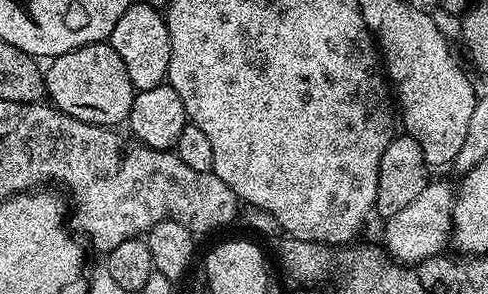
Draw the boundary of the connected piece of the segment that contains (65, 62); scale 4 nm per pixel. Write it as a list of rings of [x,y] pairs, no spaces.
[[[108,42],[80,46],[68,54],[60,54],[45,65],[46,95],[49,103],[64,114],[80,122],[118,126],[125,121],[132,110],[135,89],[120,54]]]

